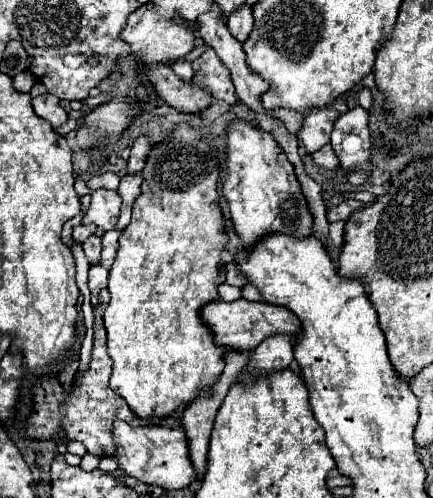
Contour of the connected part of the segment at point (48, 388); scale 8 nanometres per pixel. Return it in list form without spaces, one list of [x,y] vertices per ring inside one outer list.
[[[98,303],[94,307],[94,343],[92,343],[92,359],[90,365],[82,371],[80,379],[74,379],[70,389],[64,389],[60,381],[54,375],[44,375],[34,387],[32,387],[32,413],[26,421],[24,437],[28,439],[50,439],[60,443],[60,435],[66,437],[66,441],[80,441],[88,453],[98,457],[112,457],[114,455],[114,441],[112,441],[112,423],[116,419],[128,421],[136,425],[138,421],[144,421],[148,425],[152,423],[164,423],[166,419],[140,419],[126,401],[116,395],[110,385],[110,373],[112,373],[112,361],[106,353],[106,329],[102,321],[106,303]]]

